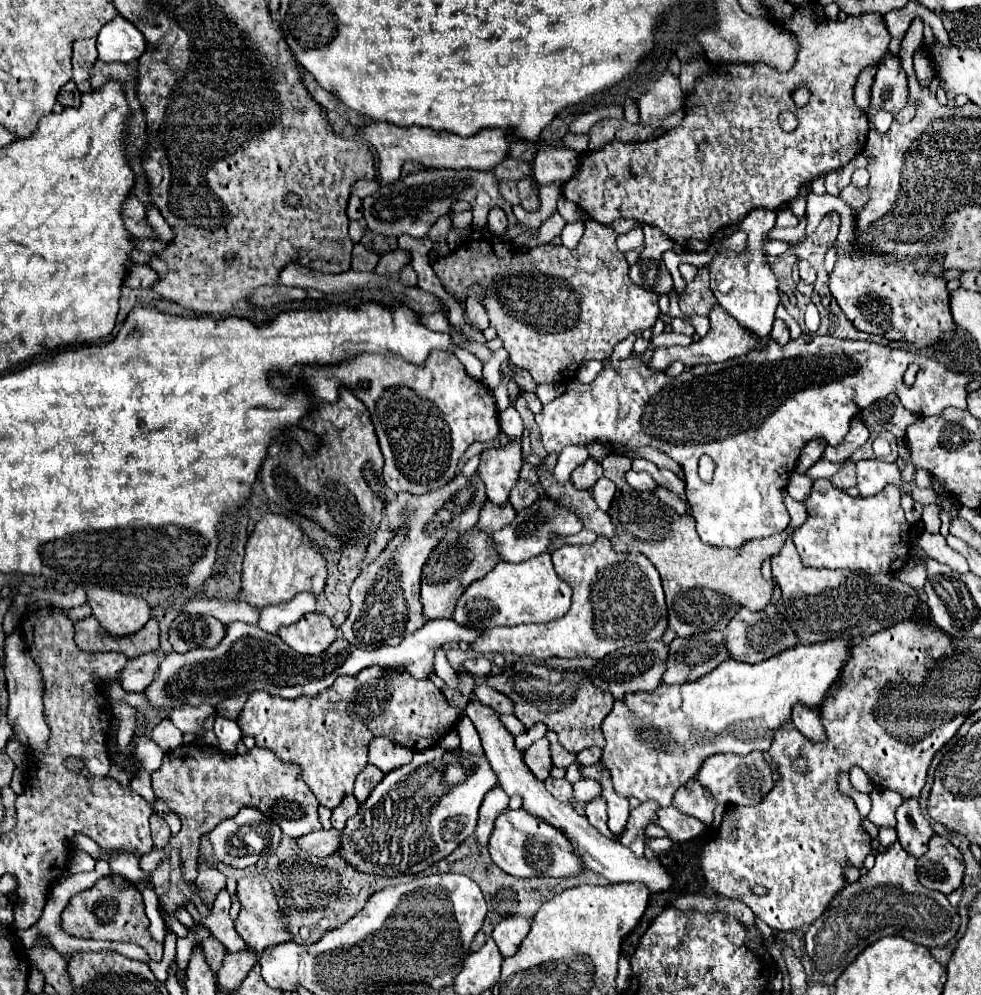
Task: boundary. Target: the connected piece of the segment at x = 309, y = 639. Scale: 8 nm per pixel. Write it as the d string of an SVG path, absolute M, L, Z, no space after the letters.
M320 612L304 614L296 624L278 630L278 636L300 654L320 654L336 640L336 628Z

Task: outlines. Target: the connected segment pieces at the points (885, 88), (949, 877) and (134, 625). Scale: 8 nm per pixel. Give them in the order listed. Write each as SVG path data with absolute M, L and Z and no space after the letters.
M886 54L878 66L878 74L872 84L872 106L898 114L908 102L908 80L900 66L900 58Z
M932 836L930 850L916 864L916 874L926 888L950 894L962 884L964 858L950 840Z
M92 586L88 590L88 604L92 606L92 616L96 616L112 636L134 634L150 620L148 602L132 594Z

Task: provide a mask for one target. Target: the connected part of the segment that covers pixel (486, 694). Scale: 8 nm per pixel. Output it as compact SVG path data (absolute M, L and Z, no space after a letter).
M486 684L478 686L478 688L474 690L474 694L476 694L476 698L478 698L482 704L490 706L492 710L496 710L496 712L500 712L500 714L512 714L512 712L514 712L512 700L510 700L506 694L498 692L498 690L492 690L492 688L486 686Z

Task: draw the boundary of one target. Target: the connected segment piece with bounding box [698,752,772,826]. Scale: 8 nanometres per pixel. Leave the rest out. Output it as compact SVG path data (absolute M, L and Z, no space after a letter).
M752 752L748 756L740 756L740 754L716 754L716 756L710 756L702 764L702 770L698 772L698 782L706 790L710 790L710 794L718 800L718 808L714 810L714 826L720 826L726 802L742 804L742 806L756 806L772 790L770 766L762 758L762 752Z

